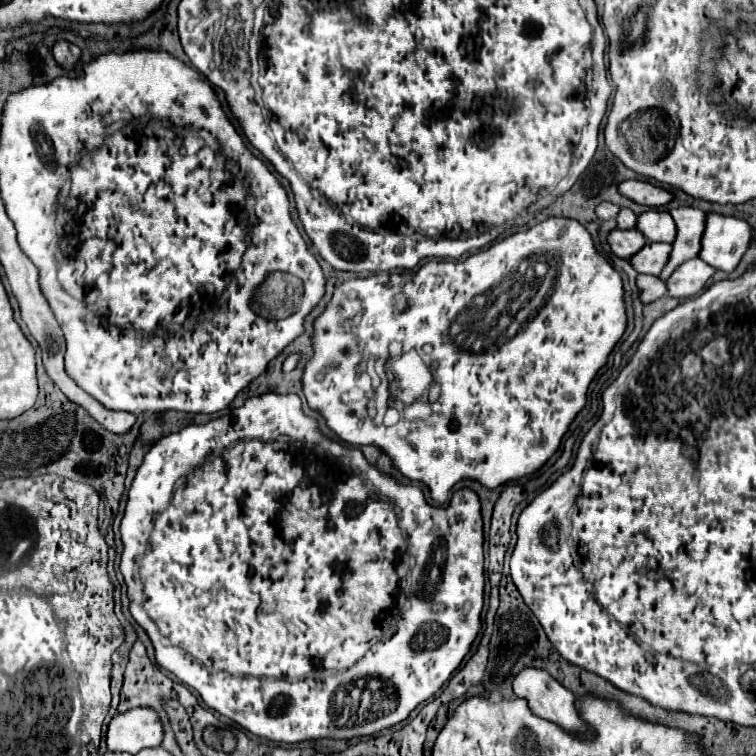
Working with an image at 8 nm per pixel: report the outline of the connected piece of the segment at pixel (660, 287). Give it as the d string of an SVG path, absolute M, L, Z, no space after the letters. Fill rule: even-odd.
M640 274L638 276L638 288L640 288L640 300L644 304L654 302L668 292L666 282L660 280L658 276L650 276L650 274Z

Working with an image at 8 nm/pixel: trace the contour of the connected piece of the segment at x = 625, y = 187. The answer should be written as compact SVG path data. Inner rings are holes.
M626 180L620 184L620 192L628 198L632 198L638 204L646 204L646 206L664 206L668 202L672 202L672 192L644 182L644 180Z

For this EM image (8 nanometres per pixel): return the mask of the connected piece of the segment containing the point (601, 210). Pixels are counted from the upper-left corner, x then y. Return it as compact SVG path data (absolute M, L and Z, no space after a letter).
M602 202L602 204L596 208L596 216L598 216L600 220L616 218L618 212L620 212L620 206L618 206L618 204L612 204L612 202Z

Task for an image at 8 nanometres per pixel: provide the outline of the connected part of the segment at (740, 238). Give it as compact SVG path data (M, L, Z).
M712 212L706 216L704 246L700 250L700 258L716 270L732 272L748 250L750 240L752 228L748 222Z

